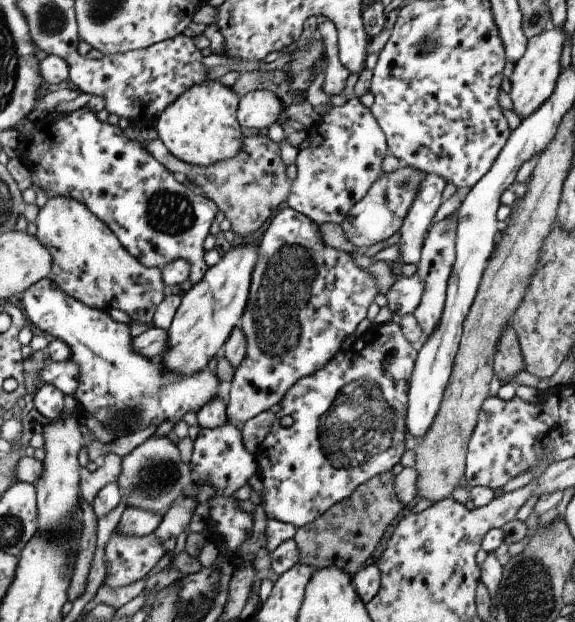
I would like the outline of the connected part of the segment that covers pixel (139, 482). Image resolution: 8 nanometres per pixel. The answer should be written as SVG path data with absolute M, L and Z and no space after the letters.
M151 435L131 452L121 457L119 475L115 483L125 507L143 509L151 513L163 513L183 491L192 483L188 463L180 460L179 450L167 435Z

